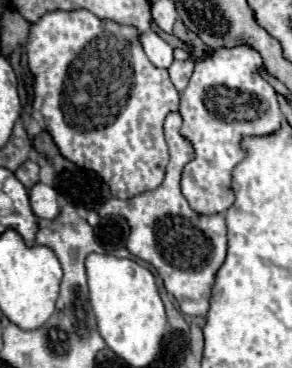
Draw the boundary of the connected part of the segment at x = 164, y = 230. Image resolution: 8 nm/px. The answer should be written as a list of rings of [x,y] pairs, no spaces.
[[[172,112],[166,116],[164,134],[170,148],[170,162],[166,166],[166,178],[156,190],[136,194],[132,198],[120,200],[110,198],[98,210],[104,214],[120,214],[130,224],[128,250],[140,260],[154,266],[154,270],[164,280],[168,294],[178,300],[178,306],[188,316],[206,316],[210,308],[210,292],[214,276],[226,258],[226,224],[222,214],[204,216],[190,208],[188,200],[182,196],[180,180],[184,166],[194,158],[192,144],[180,134],[182,116]]]

